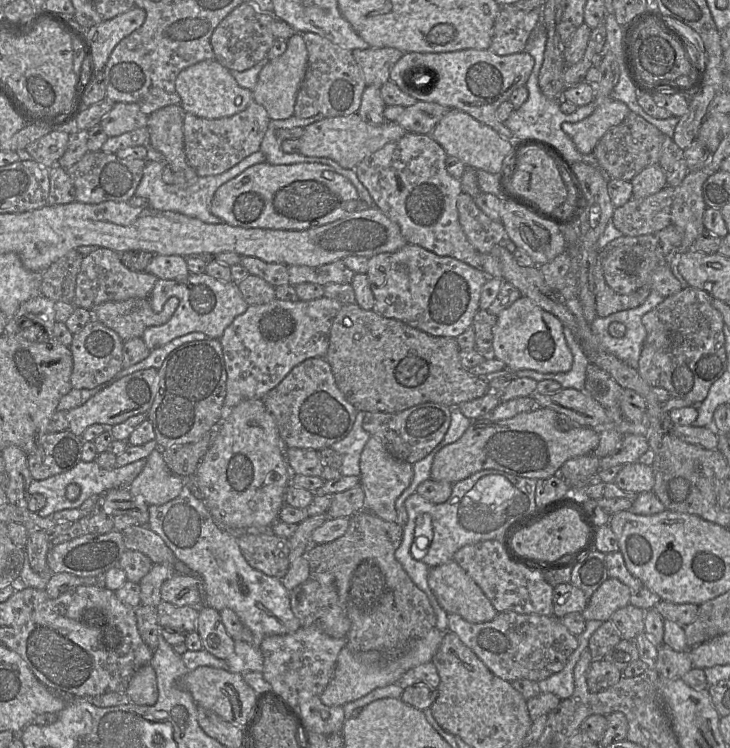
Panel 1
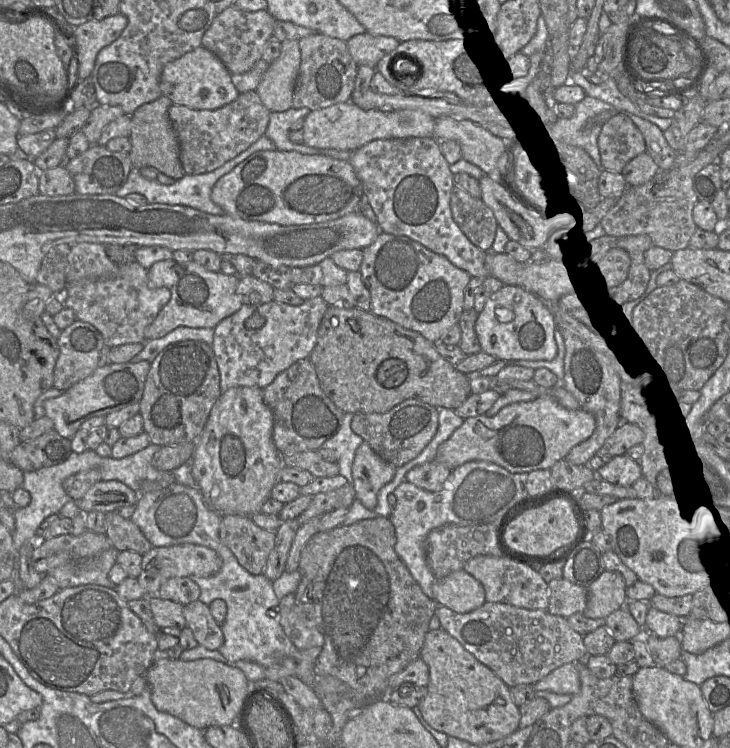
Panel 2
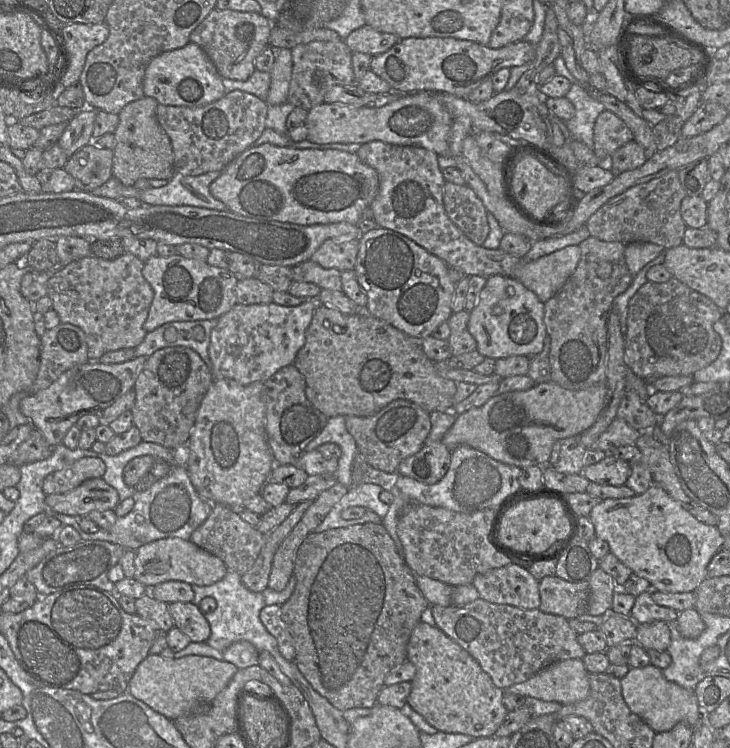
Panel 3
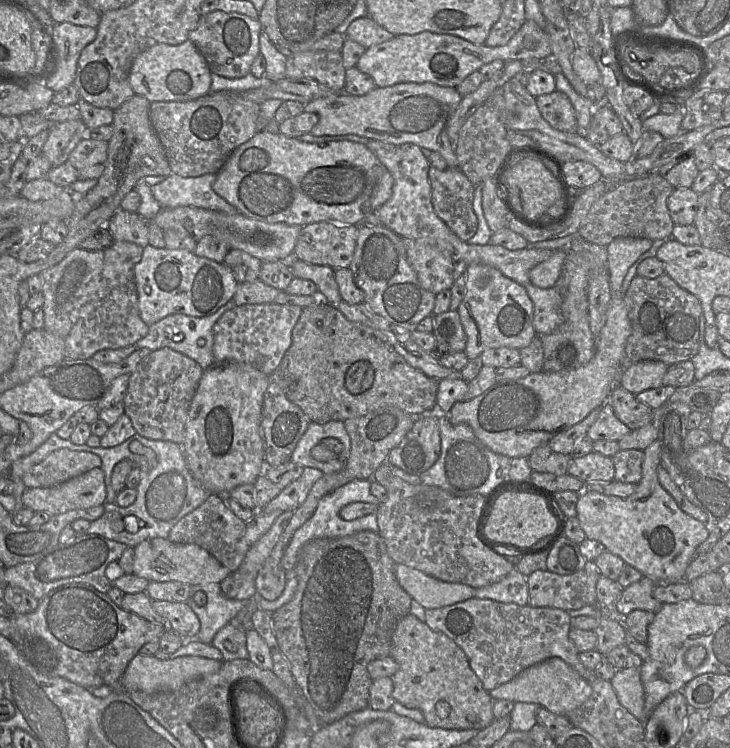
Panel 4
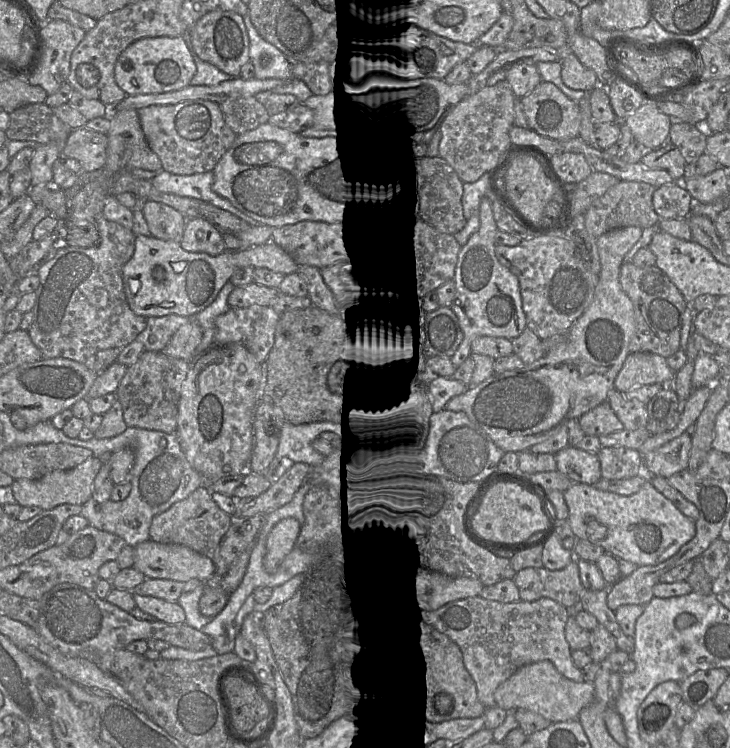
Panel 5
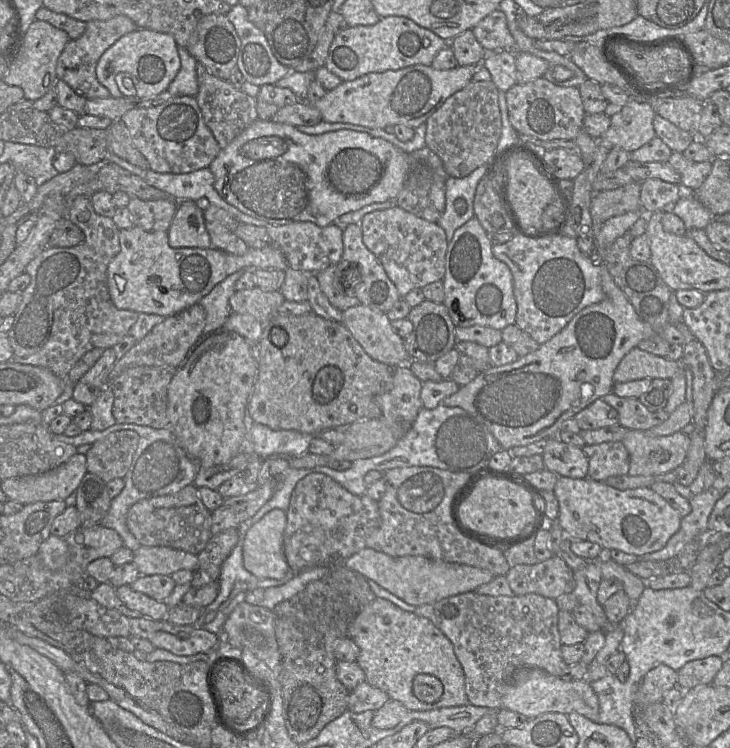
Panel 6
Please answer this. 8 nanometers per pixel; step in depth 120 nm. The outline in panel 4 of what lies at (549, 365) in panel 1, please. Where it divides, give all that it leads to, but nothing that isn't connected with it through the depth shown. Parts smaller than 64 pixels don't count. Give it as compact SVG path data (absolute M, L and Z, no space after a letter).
M469 264L465 268L465 295L457 308L461 325L466 334L464 353L469 360L476 359L489 348L507 347L520 350L530 344L537 335L532 324L533 303L525 288L487 264Z

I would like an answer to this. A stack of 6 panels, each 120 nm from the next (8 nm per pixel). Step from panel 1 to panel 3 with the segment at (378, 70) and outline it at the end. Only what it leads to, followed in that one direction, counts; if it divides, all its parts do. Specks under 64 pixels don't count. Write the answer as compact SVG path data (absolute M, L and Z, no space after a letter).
M365 24L353 30L344 42L351 53L360 52L373 57L385 53L399 40L394 34L379 32Z

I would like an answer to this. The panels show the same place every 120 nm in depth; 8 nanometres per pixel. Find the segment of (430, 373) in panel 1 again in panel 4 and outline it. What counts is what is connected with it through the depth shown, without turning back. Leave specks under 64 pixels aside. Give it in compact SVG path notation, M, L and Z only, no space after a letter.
M320 299L317 303L303 308L302 313L292 330L291 345L284 354L280 365L270 377L284 390L287 398L297 405L308 416L310 421L314 423L346 421L348 419L369 415L384 408L398 408L411 416L432 413L434 409L436 409L437 382L439 380L434 380L426 376L420 370L410 366L406 360L395 351L382 333L364 324L348 320L336 307Z

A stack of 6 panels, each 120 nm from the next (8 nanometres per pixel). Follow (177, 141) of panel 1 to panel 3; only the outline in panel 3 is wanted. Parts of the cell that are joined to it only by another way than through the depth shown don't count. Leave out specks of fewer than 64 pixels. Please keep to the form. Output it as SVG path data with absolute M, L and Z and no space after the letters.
M144 96L128 103L118 113L119 123L113 133L116 144L113 149L112 177L126 186L133 186L138 179L142 178L170 180L176 173L171 141L157 121L156 109L158 105L159 103L154 98Z

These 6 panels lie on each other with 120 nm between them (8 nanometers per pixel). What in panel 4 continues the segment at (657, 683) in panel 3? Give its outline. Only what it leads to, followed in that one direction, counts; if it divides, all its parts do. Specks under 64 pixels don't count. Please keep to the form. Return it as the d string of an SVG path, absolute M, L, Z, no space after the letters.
M622 668L610 683L619 703L645 726L645 692L639 668Z

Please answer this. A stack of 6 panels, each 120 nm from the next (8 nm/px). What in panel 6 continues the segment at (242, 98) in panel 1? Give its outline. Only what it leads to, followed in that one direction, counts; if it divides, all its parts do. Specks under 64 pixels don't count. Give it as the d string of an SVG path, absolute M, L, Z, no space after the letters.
M137 28L110 46L96 65L96 77L111 96L123 99L151 99L167 90L180 69L178 45L172 35Z

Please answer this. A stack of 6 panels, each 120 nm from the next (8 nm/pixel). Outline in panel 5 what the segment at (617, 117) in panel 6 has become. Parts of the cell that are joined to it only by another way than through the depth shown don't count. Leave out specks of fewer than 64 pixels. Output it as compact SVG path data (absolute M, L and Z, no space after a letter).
M644 101L634 114L620 121L630 129L634 141L652 150L667 143L673 119L662 113L656 104Z

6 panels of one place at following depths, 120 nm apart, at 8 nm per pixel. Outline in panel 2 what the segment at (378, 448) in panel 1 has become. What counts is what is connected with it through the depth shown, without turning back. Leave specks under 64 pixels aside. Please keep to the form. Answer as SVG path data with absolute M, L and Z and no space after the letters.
M363 442L355 452L352 465L356 499L367 509L374 510L378 492L394 478L395 472L395 466L383 460Z

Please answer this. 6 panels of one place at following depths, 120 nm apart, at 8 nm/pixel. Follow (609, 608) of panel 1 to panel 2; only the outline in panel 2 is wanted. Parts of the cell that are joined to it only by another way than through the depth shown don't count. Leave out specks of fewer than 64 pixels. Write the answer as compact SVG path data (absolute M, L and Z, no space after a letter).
M603 571L587 588L587 602L583 614L591 619L605 619L612 612L626 608L626 588L621 573Z

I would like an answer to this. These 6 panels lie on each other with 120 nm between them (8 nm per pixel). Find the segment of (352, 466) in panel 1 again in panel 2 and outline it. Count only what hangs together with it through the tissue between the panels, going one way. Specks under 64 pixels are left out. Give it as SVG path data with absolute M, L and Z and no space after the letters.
M345 413L343 423L339 431L322 448L333 450L336 453L339 475L347 479L348 484L353 485L352 465L357 448L364 442L351 429L351 420L355 413Z

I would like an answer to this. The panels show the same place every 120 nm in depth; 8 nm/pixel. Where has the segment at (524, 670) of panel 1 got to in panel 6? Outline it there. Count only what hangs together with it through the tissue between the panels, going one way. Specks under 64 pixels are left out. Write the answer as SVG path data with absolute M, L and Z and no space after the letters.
M466 592L417 606L415 614L429 619L452 642L455 655L465 675L465 691L469 703L492 709L502 707L503 687L520 668L539 668L551 675L562 677L568 665L562 658L558 630L558 608L554 599L538 594L522 596L489 596Z

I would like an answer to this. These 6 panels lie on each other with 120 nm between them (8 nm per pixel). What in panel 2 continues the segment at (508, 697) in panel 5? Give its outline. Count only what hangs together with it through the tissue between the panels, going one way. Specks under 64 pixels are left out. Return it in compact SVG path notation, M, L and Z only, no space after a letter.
M577 663L564 664L532 685L535 691L549 691L556 694L576 695L581 684Z

